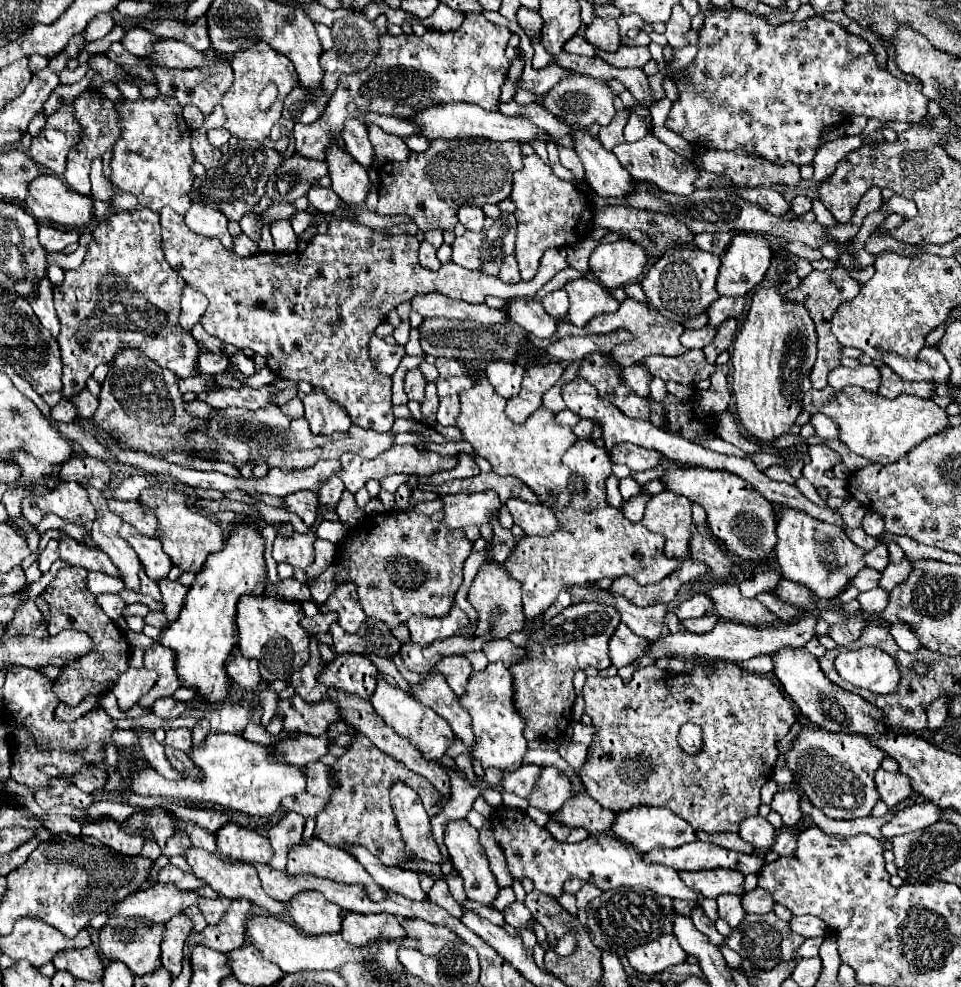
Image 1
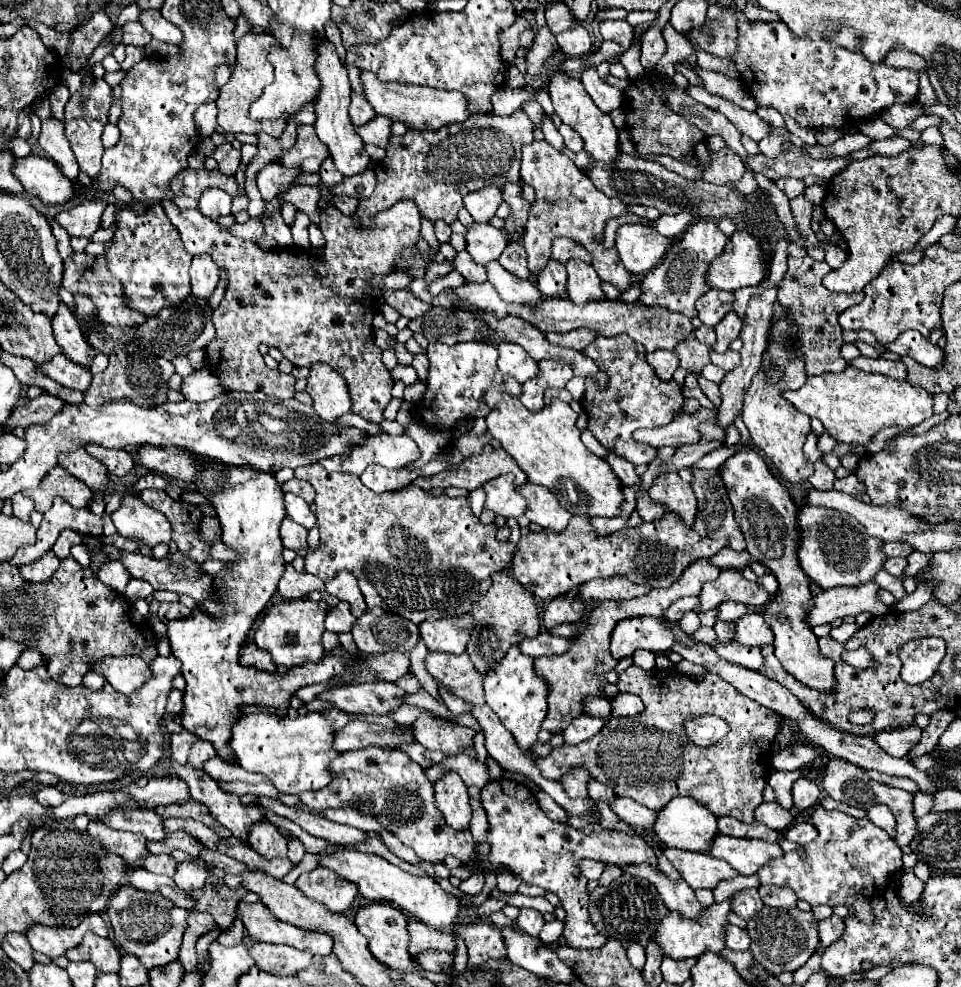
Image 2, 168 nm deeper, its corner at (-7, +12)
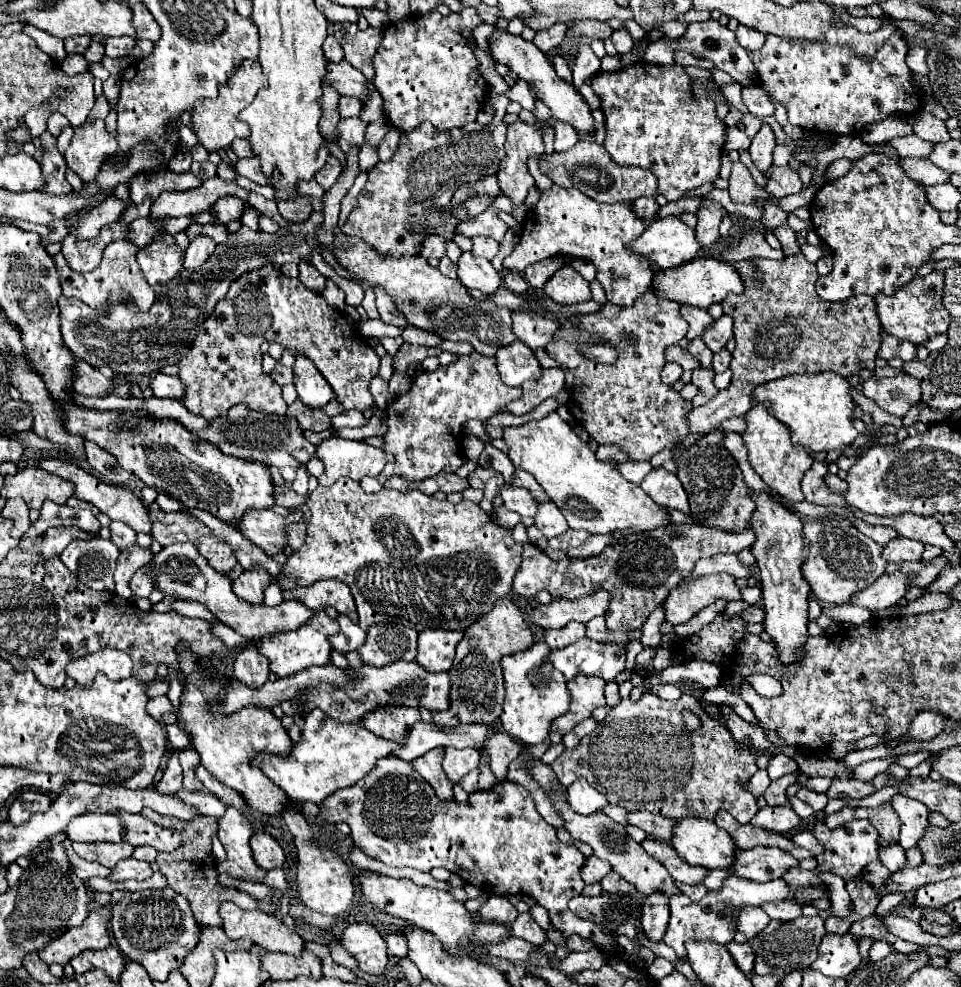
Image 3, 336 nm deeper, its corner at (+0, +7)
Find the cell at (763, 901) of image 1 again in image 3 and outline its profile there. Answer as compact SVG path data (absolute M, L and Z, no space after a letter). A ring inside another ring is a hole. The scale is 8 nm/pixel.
M789 899L789 901L781 901L781 903L769 903L769 907L765 907L763 911L777 921L793 921L797 917L801 917L801 909L803 905Z

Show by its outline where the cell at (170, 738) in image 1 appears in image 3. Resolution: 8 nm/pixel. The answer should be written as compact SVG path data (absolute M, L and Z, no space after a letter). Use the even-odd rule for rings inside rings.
M173 753L167 761L167 769L161 777L161 781L157 783L155 791L159 795L175 795L179 789L181 789L181 765L179 765L179 759L177 759L177 753Z

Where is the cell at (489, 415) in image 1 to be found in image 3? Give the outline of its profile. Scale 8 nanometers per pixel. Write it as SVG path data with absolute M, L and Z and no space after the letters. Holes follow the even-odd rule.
M553 411L545 419L529 421L523 427L507 427L503 433L503 439L509 447L509 459L517 469L523 469L531 473L537 483L545 489L545 493L551 497L551 501L567 511L567 523L571 529L583 529L591 535L605 535L613 533L617 529L633 529L633 531L653 531L657 527L669 527L671 517L667 507L657 505L639 485L629 483L617 469L615 461L599 461L595 453L589 449L589 443L581 441L577 433Z

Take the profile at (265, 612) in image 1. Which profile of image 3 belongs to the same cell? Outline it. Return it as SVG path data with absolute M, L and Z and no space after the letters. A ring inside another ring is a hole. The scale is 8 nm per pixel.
M317 611L305 627L299 627L291 633L281 635L269 635L261 639L261 653L271 661L271 671L277 673L277 677L289 677L295 675L301 669L307 669L311 665L327 665L331 661L331 643L329 637L339 633L339 623L329 619L325 611Z

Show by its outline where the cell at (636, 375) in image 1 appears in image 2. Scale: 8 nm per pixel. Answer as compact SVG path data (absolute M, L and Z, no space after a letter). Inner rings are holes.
M654 350L650 354L646 354L646 360L648 364L654 368L656 376L662 380L662 382L668 382L672 380L672 374L674 370L678 368L676 366L676 356L668 350Z

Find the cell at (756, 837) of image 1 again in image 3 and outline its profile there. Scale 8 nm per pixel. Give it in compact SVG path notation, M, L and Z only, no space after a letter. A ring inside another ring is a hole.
M781 805L781 807L765 807L761 809L751 823L757 827L765 827L769 831L775 833L787 833L793 827L797 827L801 821L801 817L789 807L789 805Z

